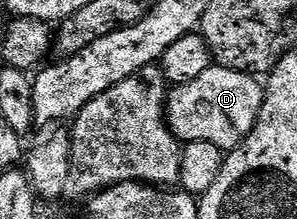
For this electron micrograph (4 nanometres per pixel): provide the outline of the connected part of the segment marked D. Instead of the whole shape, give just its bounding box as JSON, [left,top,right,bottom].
[165,66,265,150]

